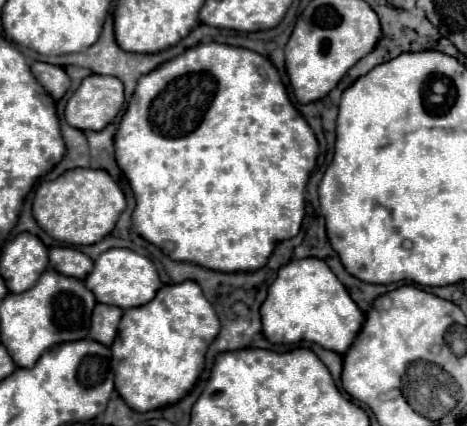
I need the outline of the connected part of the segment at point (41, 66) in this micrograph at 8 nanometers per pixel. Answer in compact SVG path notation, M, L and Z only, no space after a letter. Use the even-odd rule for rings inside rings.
M34 61L32 63L32 73L34 77L42 83L42 87L46 87L46 91L58 101L70 87L70 77L66 75L66 71L58 65L50 65L50 63L40 63Z

